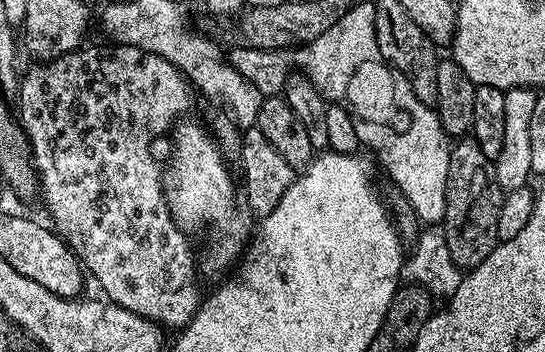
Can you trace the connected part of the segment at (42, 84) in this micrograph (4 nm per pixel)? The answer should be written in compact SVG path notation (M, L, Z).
M113 44L111 46L112 49L88 48L89 47L81 47L74 53L67 53L61 57L54 57L51 61L33 64L33 69L30 70L29 73L25 75L25 77L23 74L23 76L19 78L18 98L20 97L20 113L18 109L18 121L27 136L28 144L32 151L32 160L36 166L36 171L38 174L38 193L41 198L44 196L44 205L46 208L48 208L49 215L52 216L52 222L50 222L51 228L56 234L58 234L58 236L60 236L62 240L64 240L64 242L67 243L69 249L71 249L72 252L76 254L76 258L80 260L81 266L83 266L83 268L90 274L91 280L93 277L93 279L96 280L98 284L100 284L100 289L102 292L104 292L103 296L107 298L107 300L112 301L118 307L126 307L126 311L134 311L134 315L142 315L146 319L155 321L156 324L161 327L167 327L169 330L171 330L170 328L177 328L176 330L179 330L181 327L187 326L188 322L192 320L192 316L196 314L196 311L199 309L202 300L202 292L200 293L199 285L201 282L198 280L198 257L195 252L192 254L192 245L187 241L189 238L186 236L185 230L181 228L181 226L177 225L176 220L174 220L172 217L172 212L168 206L168 198L166 196L166 181L162 176L162 165L160 169L160 157L158 154L156 154L156 144L159 143L160 136L162 136L168 128L169 132L169 130L171 130L173 126L177 124L178 118L176 118L176 116L178 116L179 113L184 113L187 111L188 104L190 104L192 101L192 93L190 90L188 90L188 85L186 82L184 82L183 75L180 74L183 72L181 72L177 66L171 65L171 63L169 63L165 57L159 57L153 53L147 53L141 49L135 49L135 47L132 45Z

